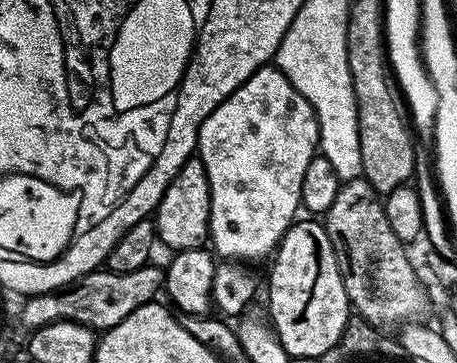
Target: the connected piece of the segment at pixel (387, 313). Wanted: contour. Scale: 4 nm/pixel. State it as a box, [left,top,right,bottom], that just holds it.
[324,176,430,327]

